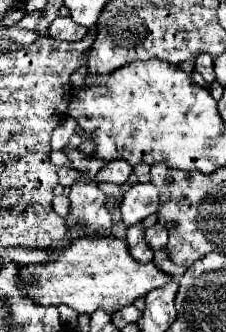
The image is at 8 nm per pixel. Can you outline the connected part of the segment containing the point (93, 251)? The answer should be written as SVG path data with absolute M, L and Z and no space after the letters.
M79 237L57 251L55 261L41 265L21 265L19 281L27 297L39 305L69 305L77 313L93 313L97 309L117 311L131 305L133 299L145 297L151 289L171 281L153 263L141 265L129 255L127 243L115 237Z

